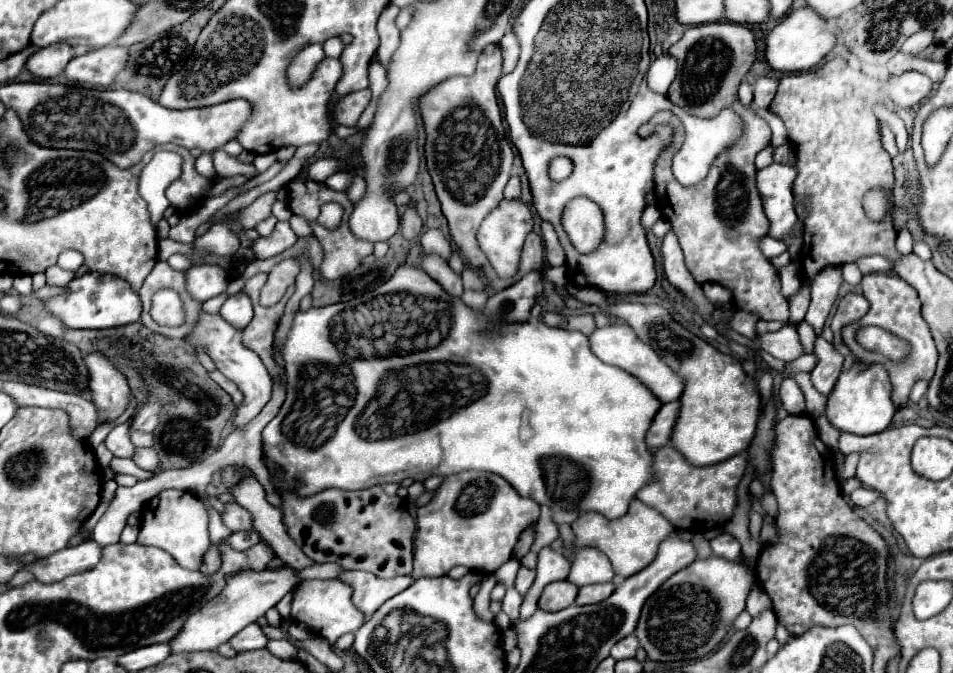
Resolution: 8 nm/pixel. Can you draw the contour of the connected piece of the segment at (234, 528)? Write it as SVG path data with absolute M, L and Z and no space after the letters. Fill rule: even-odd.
M227 504L227 510L223 514L223 524L231 530L231 532L247 532L253 528L253 522L251 522L251 516L245 508L241 508L239 504Z

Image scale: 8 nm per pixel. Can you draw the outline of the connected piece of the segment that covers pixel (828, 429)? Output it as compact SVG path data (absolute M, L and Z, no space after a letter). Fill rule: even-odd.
M825 416L817 418L817 430L819 430L819 438L823 440L823 444L827 444L829 448L837 448L837 440L841 436L841 430L837 430Z

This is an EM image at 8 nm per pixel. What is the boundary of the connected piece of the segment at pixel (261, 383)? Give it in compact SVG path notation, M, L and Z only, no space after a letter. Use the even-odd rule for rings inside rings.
M201 312L199 316L199 322L195 326L195 332L191 334L191 344L193 348L205 344L207 348L207 354L211 356L215 368L227 376L231 382L237 384L237 388L241 390L243 394L243 402L237 406L235 410L235 418L233 418L233 426L235 428L243 428L245 424L249 424L261 410L263 406L269 402L271 398L271 388L273 388L273 382L271 382L271 376L267 372L267 368L263 366L261 358L247 350L241 342L241 330L233 328L229 322L225 322L219 314L207 314L207 312Z

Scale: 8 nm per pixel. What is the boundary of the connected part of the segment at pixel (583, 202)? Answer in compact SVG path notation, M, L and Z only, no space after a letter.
M575 198L563 210L563 228L581 254L593 252L603 238L603 212L593 200Z

